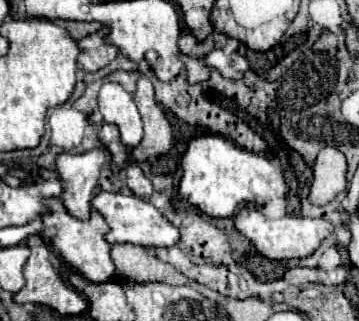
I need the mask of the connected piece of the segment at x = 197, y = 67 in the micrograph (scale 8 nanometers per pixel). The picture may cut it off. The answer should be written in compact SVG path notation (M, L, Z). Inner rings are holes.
M180 55L180 59L182 59L182 63L186 65L186 71L188 71L188 83L208 81L210 67L202 59L194 59L194 57L188 57L188 55Z

